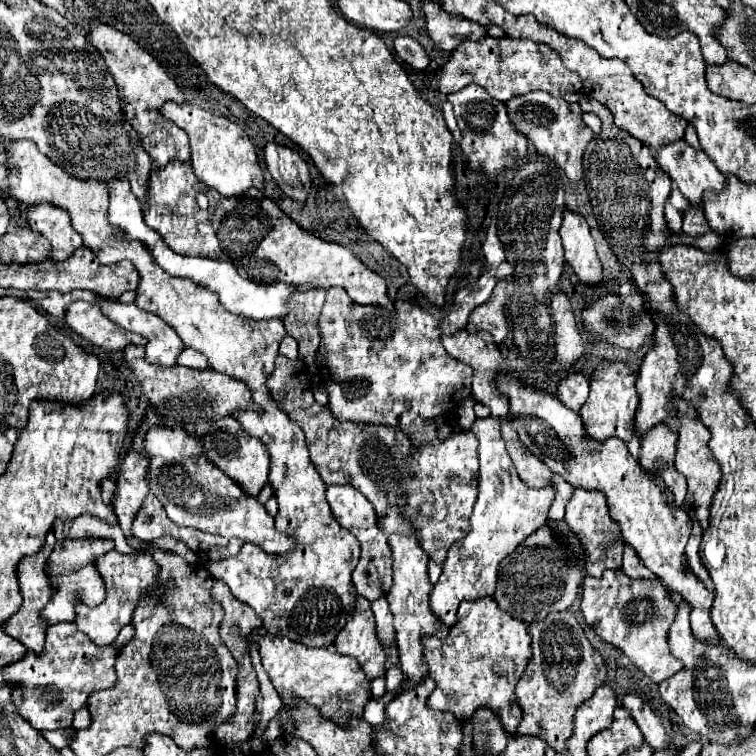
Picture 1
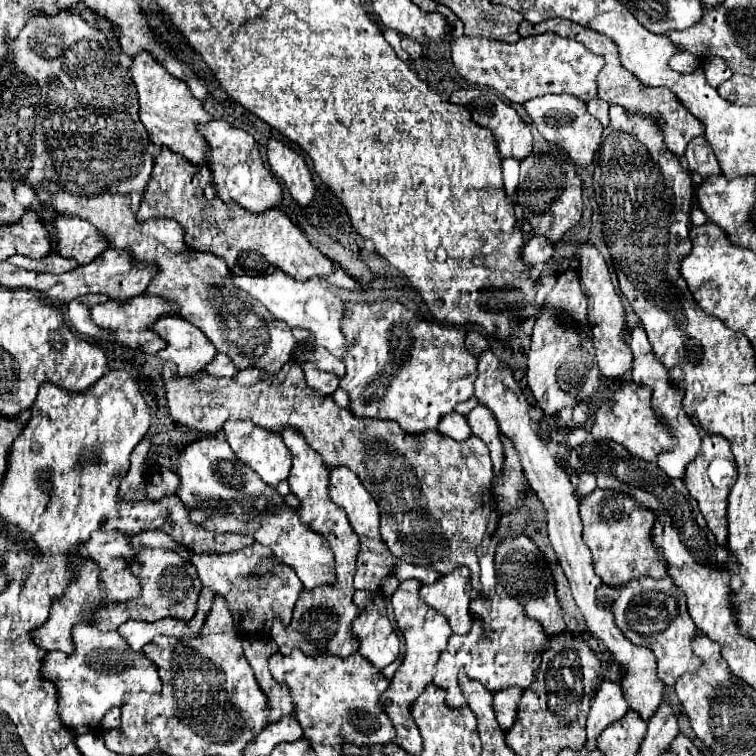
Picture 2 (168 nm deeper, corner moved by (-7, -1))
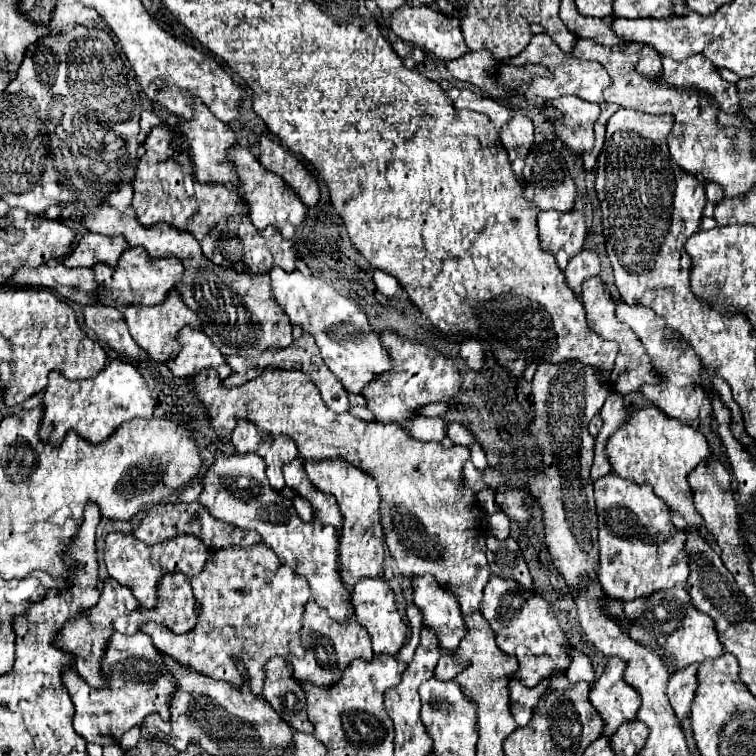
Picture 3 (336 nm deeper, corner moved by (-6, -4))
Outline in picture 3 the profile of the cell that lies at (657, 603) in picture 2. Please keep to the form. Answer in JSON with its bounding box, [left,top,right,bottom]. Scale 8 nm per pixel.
[624,586,724,672]

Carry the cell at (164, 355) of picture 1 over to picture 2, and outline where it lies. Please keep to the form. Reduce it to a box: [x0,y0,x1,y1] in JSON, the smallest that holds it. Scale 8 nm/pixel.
[151,315,217,377]

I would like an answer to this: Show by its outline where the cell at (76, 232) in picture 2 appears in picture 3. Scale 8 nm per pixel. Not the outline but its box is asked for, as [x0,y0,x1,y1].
[64,234,130,268]

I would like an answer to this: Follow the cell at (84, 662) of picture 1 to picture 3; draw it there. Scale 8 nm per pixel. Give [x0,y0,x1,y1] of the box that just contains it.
[62,632,178,746]

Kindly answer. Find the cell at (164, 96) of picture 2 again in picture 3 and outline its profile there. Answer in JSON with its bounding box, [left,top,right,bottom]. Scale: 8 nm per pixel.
[180,100,238,186]

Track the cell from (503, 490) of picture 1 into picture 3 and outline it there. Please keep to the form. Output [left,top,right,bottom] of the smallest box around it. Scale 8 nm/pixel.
[412,576,466,652]

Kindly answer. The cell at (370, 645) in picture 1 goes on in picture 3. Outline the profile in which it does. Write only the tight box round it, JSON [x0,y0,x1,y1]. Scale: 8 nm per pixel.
[352,578,408,654]

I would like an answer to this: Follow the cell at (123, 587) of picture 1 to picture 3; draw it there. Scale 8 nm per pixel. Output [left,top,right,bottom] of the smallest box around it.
[114,572,198,634]

